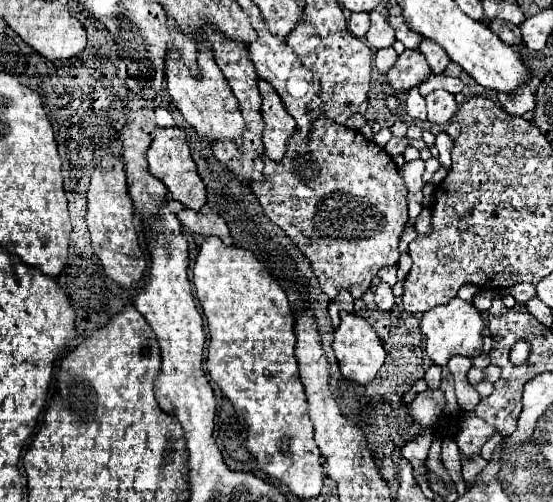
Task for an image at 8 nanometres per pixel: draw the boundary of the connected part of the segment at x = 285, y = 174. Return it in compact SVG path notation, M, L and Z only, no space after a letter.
M320 119L314 123L310 139L300 139L298 131L290 137L286 155L280 163L274 163L268 157L264 157L264 163L264 183L250 183L250 187L264 207L266 217L298 243L298 249L310 261L312 271L318 277L320 289L330 301L336 299L340 289L346 289L354 299L360 299L368 291L372 277L384 265L398 263L398 237L408 221L408 189L398 175L392 157L374 141L362 137L360 131L336 125L330 119Z

